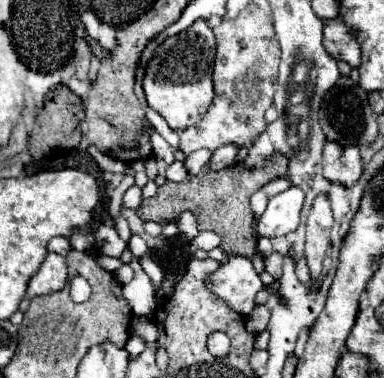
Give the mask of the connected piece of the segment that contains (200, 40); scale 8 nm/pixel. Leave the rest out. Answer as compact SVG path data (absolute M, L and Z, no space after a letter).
M196 20L192 24L192 28L186 30L184 34L168 38L160 46L160 56L158 56L158 50L156 50L156 56L148 64L146 76L144 76L144 92L146 92L146 98L148 98L148 106L154 108L160 116L164 116L172 130L182 130L182 128L198 124L198 120L202 120L208 106L212 104L212 98L214 98L214 84L212 84L214 56L216 56L214 32L208 28L208 24L204 20Z

